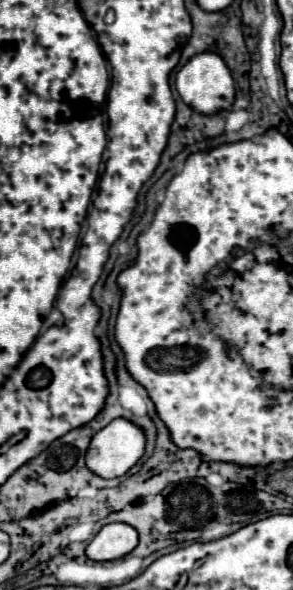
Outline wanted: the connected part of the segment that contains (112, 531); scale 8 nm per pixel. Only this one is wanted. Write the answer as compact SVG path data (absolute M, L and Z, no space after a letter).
M105 524L93 542L87 546L91 560L107 562L129 554L137 546L137 530L127 524Z

